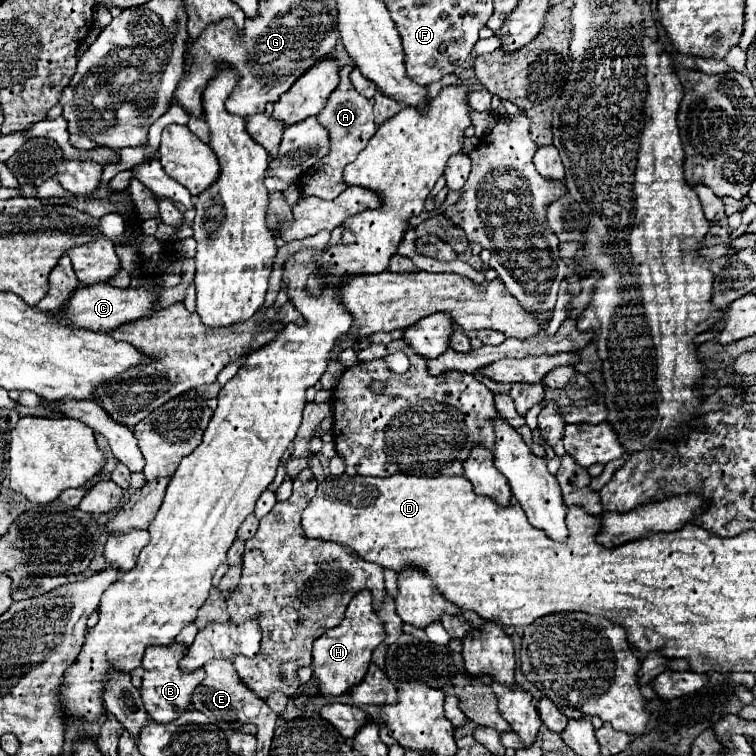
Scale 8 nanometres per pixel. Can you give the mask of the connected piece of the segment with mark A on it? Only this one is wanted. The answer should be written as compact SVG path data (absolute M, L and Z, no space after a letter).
M349 63L339 71L341 81L339 81L337 89L329 95L325 109L317 115L321 125L325 125L325 129L331 135L331 151L329 151L327 157L317 161L305 175L299 177L297 185L299 185L301 195L315 195L315 197L323 197L323 199L335 199L345 189L345 183L341 181L345 165L355 161L355 157L367 147L369 139L377 131L377 125L373 121L373 105L369 103L369 99L365 99L361 93L357 93L355 87L351 85L349 73L353 69L355 69L355 65Z

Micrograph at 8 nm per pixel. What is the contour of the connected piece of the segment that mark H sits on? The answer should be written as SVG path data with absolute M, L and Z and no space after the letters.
M369 591L357 593L353 597L353 601L349 603L341 625L335 629L329 629L313 645L311 667L313 667L313 677L317 679L321 695L337 697L337 695L343 695L345 691L349 691L353 685L359 685L359 681L363 681L363 677L369 669L373 649L379 643L383 643L383 639L385 639L385 629L377 617L377 613L373 611L371 593Z

